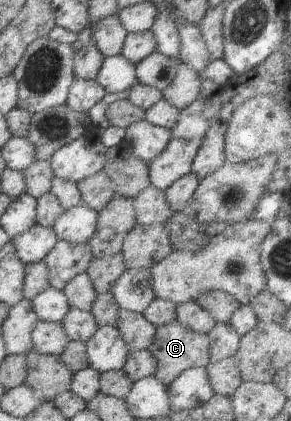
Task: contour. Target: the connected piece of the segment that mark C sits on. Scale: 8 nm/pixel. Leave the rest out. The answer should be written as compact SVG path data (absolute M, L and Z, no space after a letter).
M178 320L158 326L147 351L158 363L155 377L168 387L186 369L211 363L209 335L190 331Z

